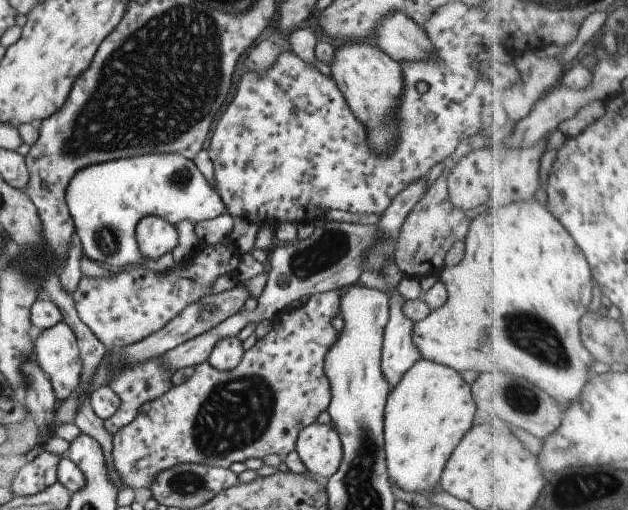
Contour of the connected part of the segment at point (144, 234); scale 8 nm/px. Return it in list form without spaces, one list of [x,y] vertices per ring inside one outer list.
[[[144,217],[136,225],[136,241],[140,253],[146,259],[158,261],[170,258],[178,246],[178,233],[175,226],[162,217]]]

